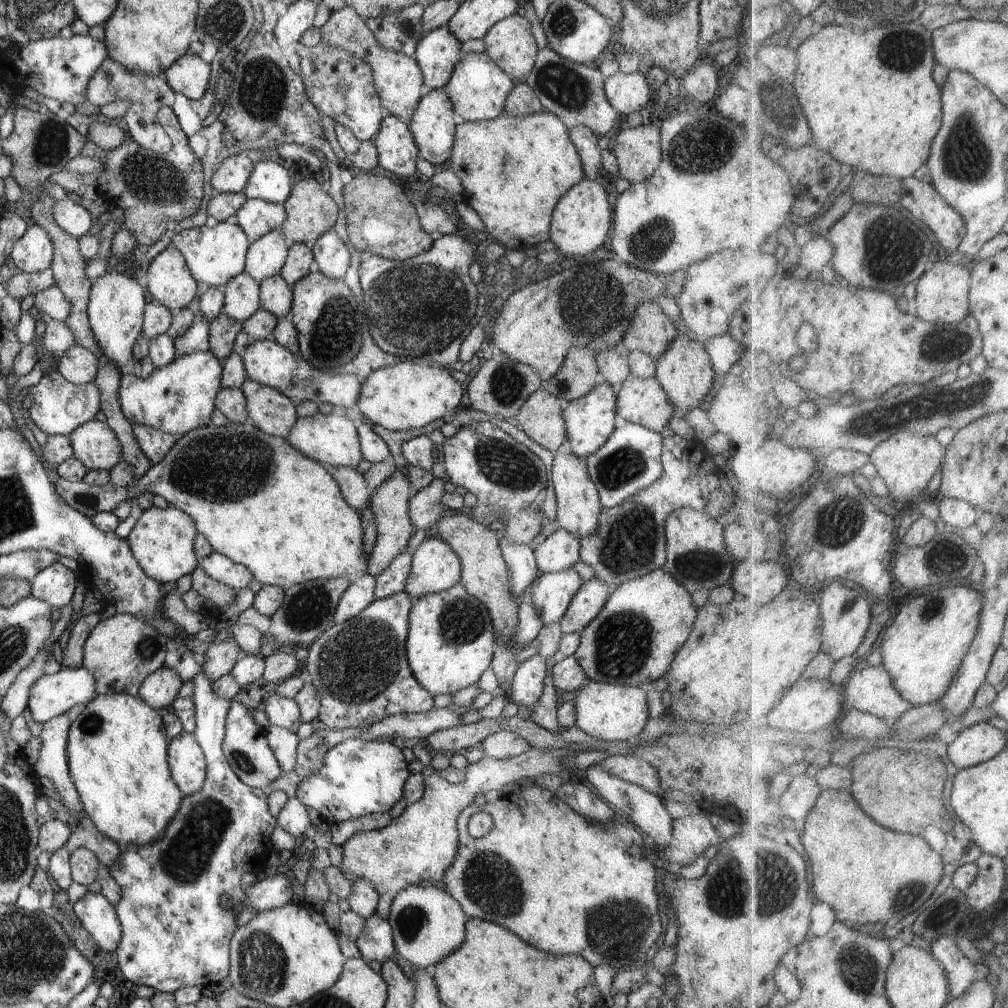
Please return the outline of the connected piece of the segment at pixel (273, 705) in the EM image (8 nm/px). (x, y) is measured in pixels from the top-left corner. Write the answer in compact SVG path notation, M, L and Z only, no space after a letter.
M277 693L265 701L264 714L271 725L283 727L290 732L297 733L303 723L301 711L293 699L280 697Z

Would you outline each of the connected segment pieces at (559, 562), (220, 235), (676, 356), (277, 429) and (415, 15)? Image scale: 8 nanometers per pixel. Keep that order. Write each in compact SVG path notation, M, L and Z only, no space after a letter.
M558 529L550 534L534 551L535 562L540 574L560 572L580 560L580 538L568 530Z
M226 221L185 229L170 238L170 242L170 245L182 254L191 276L197 282L218 288L224 288L229 281L245 272L245 261L251 246L240 226Z
M678 331L676 338L670 342L668 350L656 360L656 374L658 382L662 384L668 400L674 404L678 412L686 412L699 406L704 396L710 392L710 387L715 380L714 368L710 362L708 352L704 350L704 344L691 333L683 334Z
M249 379L240 389L247 401L249 423L269 436L286 439L299 418L296 404L278 390Z
M414 4L384 17L366 19L366 23L382 47L413 57L418 42L425 35L424 12L423 5Z

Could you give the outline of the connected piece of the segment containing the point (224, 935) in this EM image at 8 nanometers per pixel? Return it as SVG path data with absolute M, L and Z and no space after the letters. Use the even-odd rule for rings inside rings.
M200 672L194 679L194 696L195 700L195 730L193 736L195 737L196 743L200 746L203 751L206 763L207 772L205 777L205 784L199 792L192 795L187 795L183 798L180 809L170 825L168 826L167 832L161 840L156 842L150 842L150 844L144 844L144 846L124 846L122 847L122 854L118 858L118 864L112 866L109 869L110 876L114 878L114 882L118 883L121 888L120 902L115 904L116 914L121 924L122 936L116 951L116 958L118 958L118 968L122 972L124 979L134 982L138 986L144 985L153 988L156 993L172 993L176 990L185 986L197 986L204 988L217 982L221 982L226 976L229 976L230 970L230 942L233 934L238 930L237 916L242 910L242 898L244 898L244 887L241 884L241 878L246 872L256 873L264 871L268 865L268 858L271 853L275 850L272 845L271 835L277 828L277 818L271 814L268 807L267 796L262 790L254 789L246 784L243 784L238 776L234 773L234 770L230 767L230 764L224 757L222 746L225 738L225 727L228 710L230 709L232 701L226 701L216 696L212 689L212 682ZM222 896L230 896L234 902L236 902L236 912L228 912L222 908L220 900Z

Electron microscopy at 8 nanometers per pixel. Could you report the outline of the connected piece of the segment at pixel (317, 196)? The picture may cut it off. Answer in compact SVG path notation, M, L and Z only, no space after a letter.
M305 179L293 187L290 197L284 202L286 221L280 226L285 240L294 244L312 245L320 236L333 229L339 214L336 202L321 188L321 184L313 179Z

